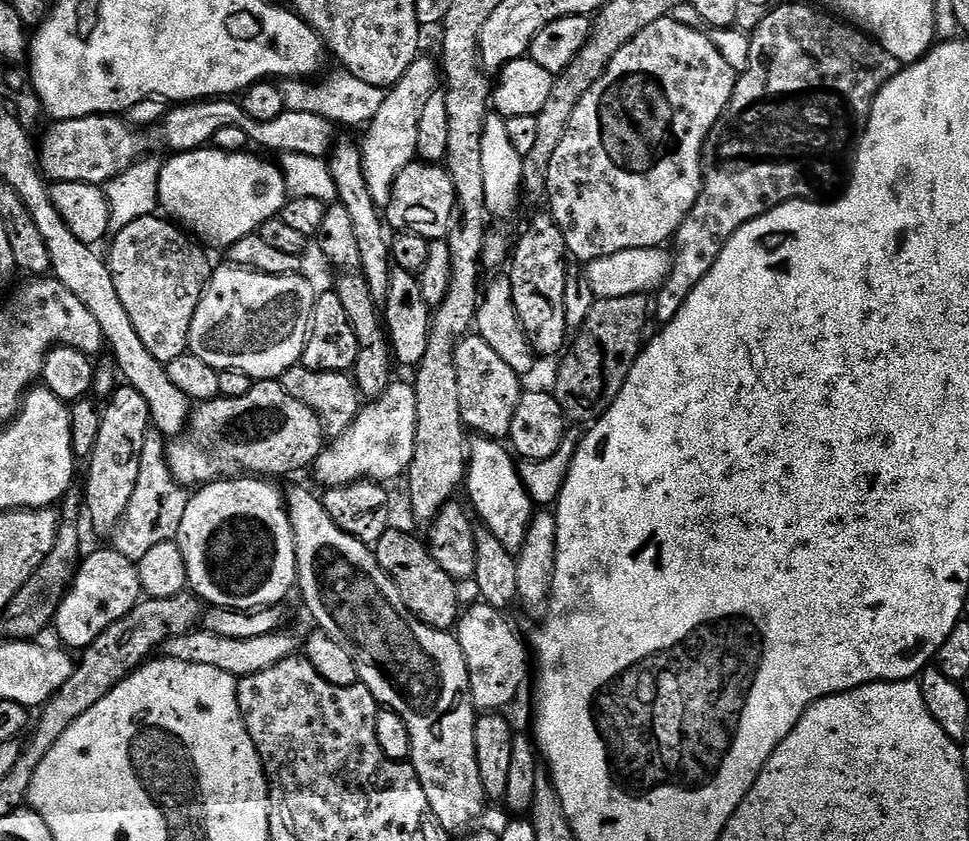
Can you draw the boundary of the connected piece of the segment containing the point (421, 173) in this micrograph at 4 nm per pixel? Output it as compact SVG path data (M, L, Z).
M413 162L396 179L386 209L386 224L392 230L417 232L420 236L428 237L429 241L443 240L452 229L452 218L455 214L456 190L447 167Z

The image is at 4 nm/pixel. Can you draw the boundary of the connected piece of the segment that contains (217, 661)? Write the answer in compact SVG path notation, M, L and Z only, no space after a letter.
M197 630L172 638L164 644L162 652L167 659L198 666L214 666L239 678L270 670L270 666L278 666L278 662L282 662L287 656L297 655L298 640L296 644L295 638L287 630L262 634L262 638L222 638L218 634Z

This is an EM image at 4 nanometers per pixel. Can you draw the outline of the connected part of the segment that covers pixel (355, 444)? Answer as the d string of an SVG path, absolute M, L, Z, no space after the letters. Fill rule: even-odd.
M393 382L382 395L365 403L343 435L337 437L314 465L316 480L325 489L353 484L355 480L389 482L405 475L414 458L416 390L411 383Z

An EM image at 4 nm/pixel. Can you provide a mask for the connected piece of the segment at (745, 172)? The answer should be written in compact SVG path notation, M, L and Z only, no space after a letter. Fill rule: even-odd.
M784 4L781 8L773 7L761 25L750 33L752 45L748 48L748 69L739 73L736 89L730 98L728 109L722 114L722 118L717 122L715 128L710 130L708 140L704 143L702 157L704 185L698 194L698 202L692 207L690 214L686 214L682 226L675 234L674 244L677 244L680 249L675 249L672 273L654 296L654 316L655 319L656 316L660 319L661 325L670 323L678 314L678 310L682 310L682 306L686 306L686 298L690 298L694 286L698 286L698 282L702 282L702 278L706 278L706 274L714 266L714 262L718 262L726 242L730 242L730 238L743 224L774 210L779 204L788 204L791 200L831 202L839 200L844 195L844 191L848 189L848 182L852 178L852 165L856 163L856 148L864 137L876 95L882 90L882 86L886 86L886 82L890 82L900 73L902 65L898 58L894 58L894 54L886 51L879 40L873 38L867 31L817 8L811 8L808 4Z

